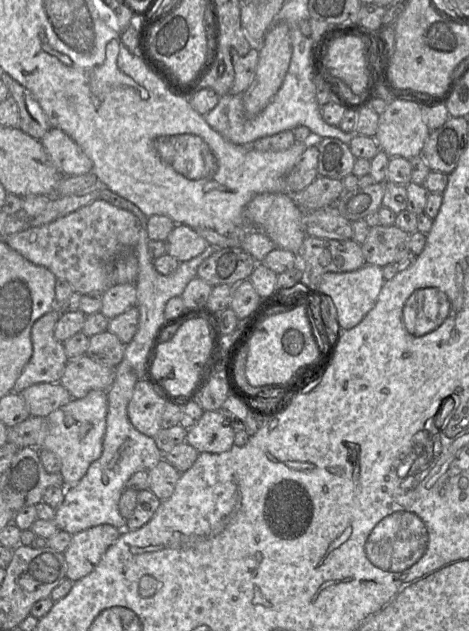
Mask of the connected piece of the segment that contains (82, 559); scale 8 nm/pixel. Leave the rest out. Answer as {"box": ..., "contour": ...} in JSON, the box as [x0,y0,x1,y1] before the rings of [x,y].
{"box":[63,524,121,582],"contour":[[[101,524],[72,535],[68,548],[63,552],[66,561],[66,578],[75,582],[91,573],[121,532],[110,524]]]}

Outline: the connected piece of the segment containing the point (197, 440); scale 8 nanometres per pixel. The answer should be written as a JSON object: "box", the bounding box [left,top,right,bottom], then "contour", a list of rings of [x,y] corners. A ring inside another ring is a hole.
{"box":[186,410,235,453],"contour":[[[205,410],[200,420],[187,429],[186,442],[199,453],[222,453],[234,446],[235,433],[220,410]]]}

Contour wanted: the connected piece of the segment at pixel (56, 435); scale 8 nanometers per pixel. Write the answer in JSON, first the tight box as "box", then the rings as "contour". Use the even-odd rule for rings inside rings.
{"box":[40,390,107,488],"contour":[[[92,390],[85,397],[72,399],[46,417],[49,422],[49,432],[40,449],[49,450],[59,457],[60,473],[66,488],[77,484],[86,474],[90,464],[101,456],[107,412],[107,391]]]}

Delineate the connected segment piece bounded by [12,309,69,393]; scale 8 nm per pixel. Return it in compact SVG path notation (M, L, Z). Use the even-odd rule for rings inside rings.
M54 309L40 317L32 326L33 353L17 378L13 391L21 393L37 383L59 382L69 361L62 342L54 336L61 314Z

